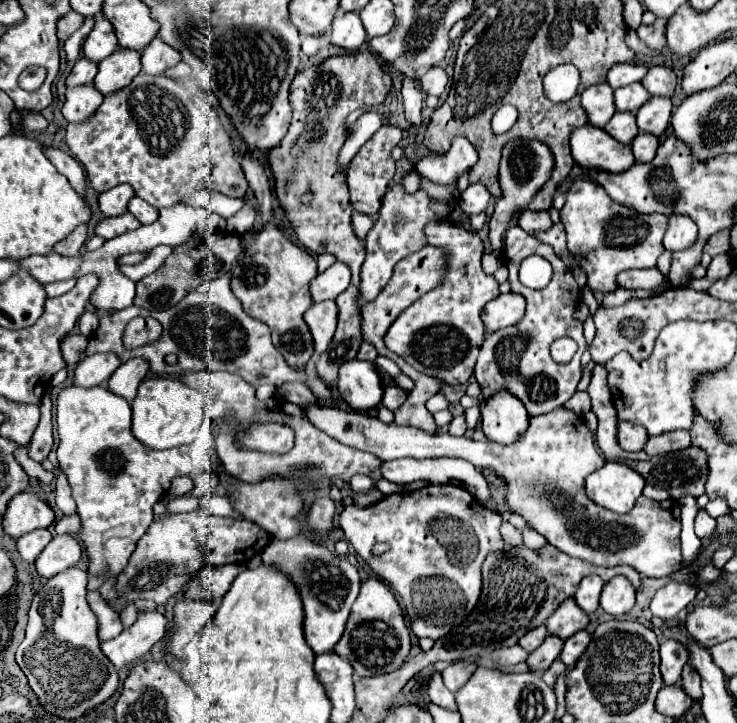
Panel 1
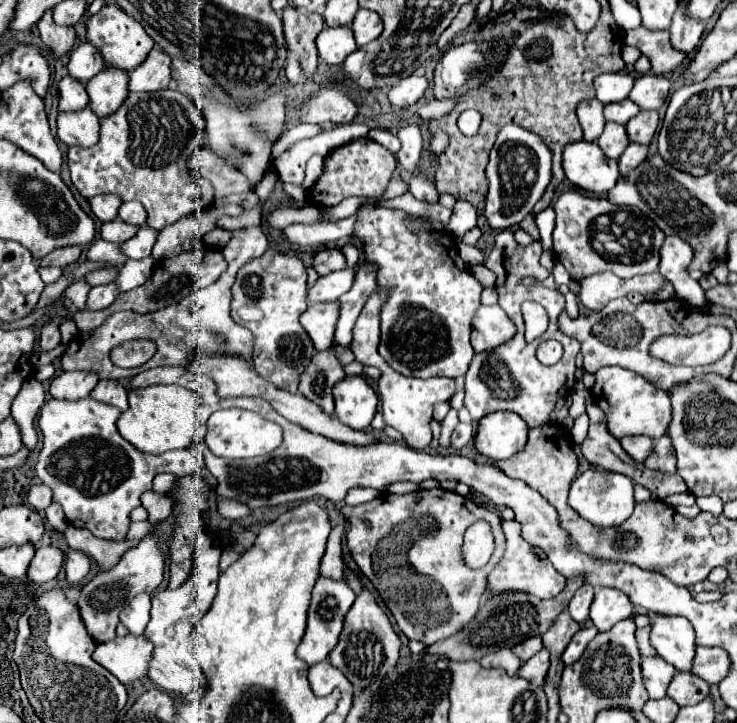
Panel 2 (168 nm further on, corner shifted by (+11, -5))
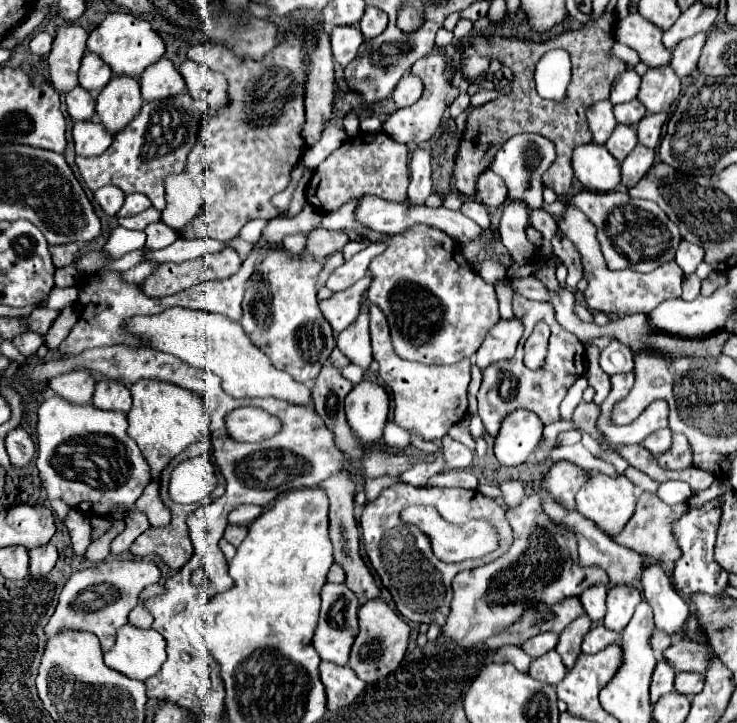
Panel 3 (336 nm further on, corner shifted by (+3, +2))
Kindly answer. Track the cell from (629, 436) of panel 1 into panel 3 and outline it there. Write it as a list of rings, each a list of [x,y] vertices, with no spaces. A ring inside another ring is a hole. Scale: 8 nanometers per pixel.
[[[665,428],[665,430],[659,430],[659,432],[653,432],[649,438],[645,438],[641,442],[653,456],[659,456],[663,454],[665,450],[669,450],[669,444],[671,444],[671,430]]]

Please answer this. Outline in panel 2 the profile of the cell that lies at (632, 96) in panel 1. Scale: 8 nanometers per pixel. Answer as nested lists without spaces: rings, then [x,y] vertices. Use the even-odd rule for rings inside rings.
[[[631,99],[605,105],[605,119],[613,121],[613,123],[619,123],[619,125],[627,125],[627,121],[631,117],[635,117],[637,113],[639,113],[639,107]]]

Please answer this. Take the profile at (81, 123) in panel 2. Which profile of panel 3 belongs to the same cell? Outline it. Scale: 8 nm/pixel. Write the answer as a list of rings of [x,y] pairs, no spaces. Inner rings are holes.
[[[87,120],[73,124],[73,140],[77,154],[97,156],[111,146],[113,136],[107,132],[105,126],[101,126],[99,120]]]

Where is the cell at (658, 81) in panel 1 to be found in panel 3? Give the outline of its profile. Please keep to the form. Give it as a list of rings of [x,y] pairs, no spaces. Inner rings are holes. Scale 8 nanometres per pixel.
[[[671,66],[649,68],[643,74],[639,88],[639,102],[645,104],[649,112],[667,112],[675,100],[681,96],[681,80]]]

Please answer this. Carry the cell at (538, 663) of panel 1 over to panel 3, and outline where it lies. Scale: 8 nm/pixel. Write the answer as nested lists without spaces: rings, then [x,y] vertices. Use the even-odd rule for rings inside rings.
[[[549,650],[547,654],[539,656],[537,660],[531,662],[531,668],[529,668],[529,674],[533,678],[537,678],[539,682],[545,682],[545,684],[551,684],[555,686],[557,682],[561,682],[561,678],[565,676],[565,666],[561,662],[561,656],[557,654],[557,650]]]

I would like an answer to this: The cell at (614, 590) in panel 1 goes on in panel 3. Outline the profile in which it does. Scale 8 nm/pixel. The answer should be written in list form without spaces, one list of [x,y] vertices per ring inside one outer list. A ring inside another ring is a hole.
[[[613,586],[607,592],[607,614],[605,614],[605,628],[613,632],[623,632],[629,624],[637,604],[641,602],[641,592],[635,586]]]

